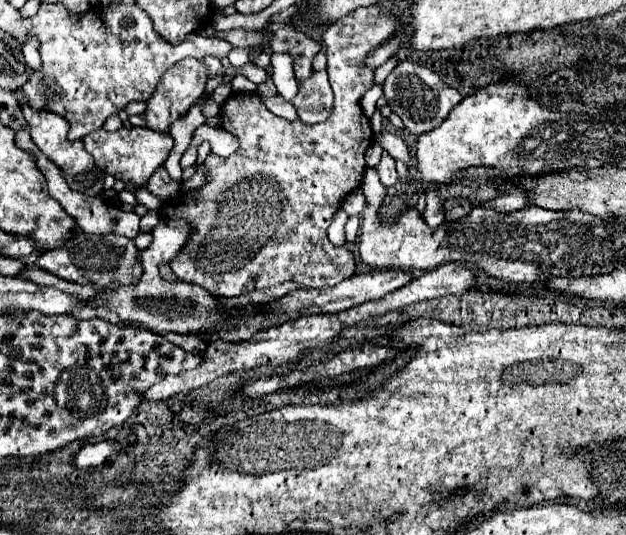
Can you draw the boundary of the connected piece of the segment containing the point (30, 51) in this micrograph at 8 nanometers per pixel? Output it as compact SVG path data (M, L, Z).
M28 37L28 41L26 41L26 47L22 49L22 51L24 51L24 59L26 59L26 65L28 65L30 69L34 69L34 71L40 71L40 69L42 69L38 47L40 47L40 43L38 43L34 37Z

